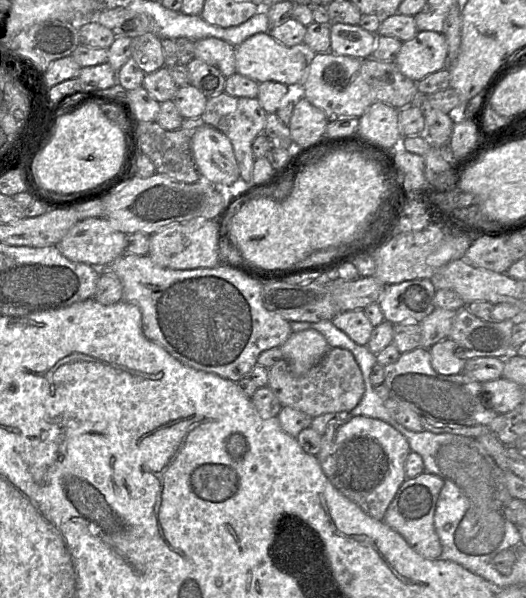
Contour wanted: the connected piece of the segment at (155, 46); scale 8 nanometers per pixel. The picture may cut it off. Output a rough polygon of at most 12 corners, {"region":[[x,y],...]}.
{"region":[[132,38],[131,57],[145,73],[165,66],[162,39]]}

